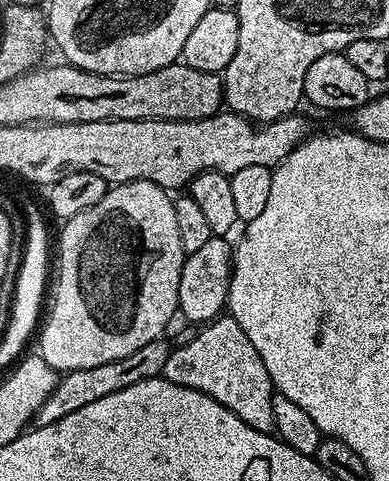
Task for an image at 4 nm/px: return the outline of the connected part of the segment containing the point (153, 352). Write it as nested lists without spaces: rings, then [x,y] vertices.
[[[164,339],[151,341],[146,343],[146,347],[138,347],[134,355],[126,355],[126,359],[114,359],[110,363],[102,363],[99,367],[86,367],[63,374],[54,391],[50,391],[50,399],[46,399],[42,407],[38,407],[34,418],[35,427],[50,427],[50,423],[66,419],[66,415],[86,407],[86,403],[95,403],[97,399],[103,399],[106,395],[114,395],[114,391],[122,391],[134,383],[142,383],[142,379],[161,376],[170,352],[170,345],[166,342]]]

